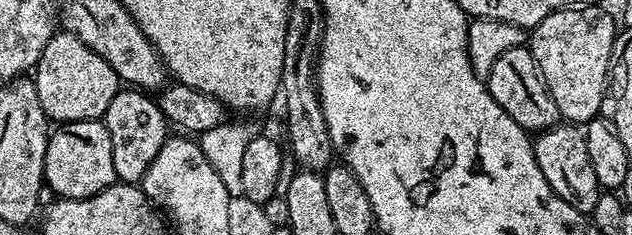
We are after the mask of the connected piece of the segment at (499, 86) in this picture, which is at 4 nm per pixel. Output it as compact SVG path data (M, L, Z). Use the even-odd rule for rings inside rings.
M526 45L509 48L509 52L501 52L501 56L493 60L493 68L485 81L493 100L497 100L497 104L501 104L501 108L505 108L505 112L509 112L513 120L517 120L521 129L542 132L560 125L557 104L553 104L553 96L549 96L545 80L537 68L537 60Z

